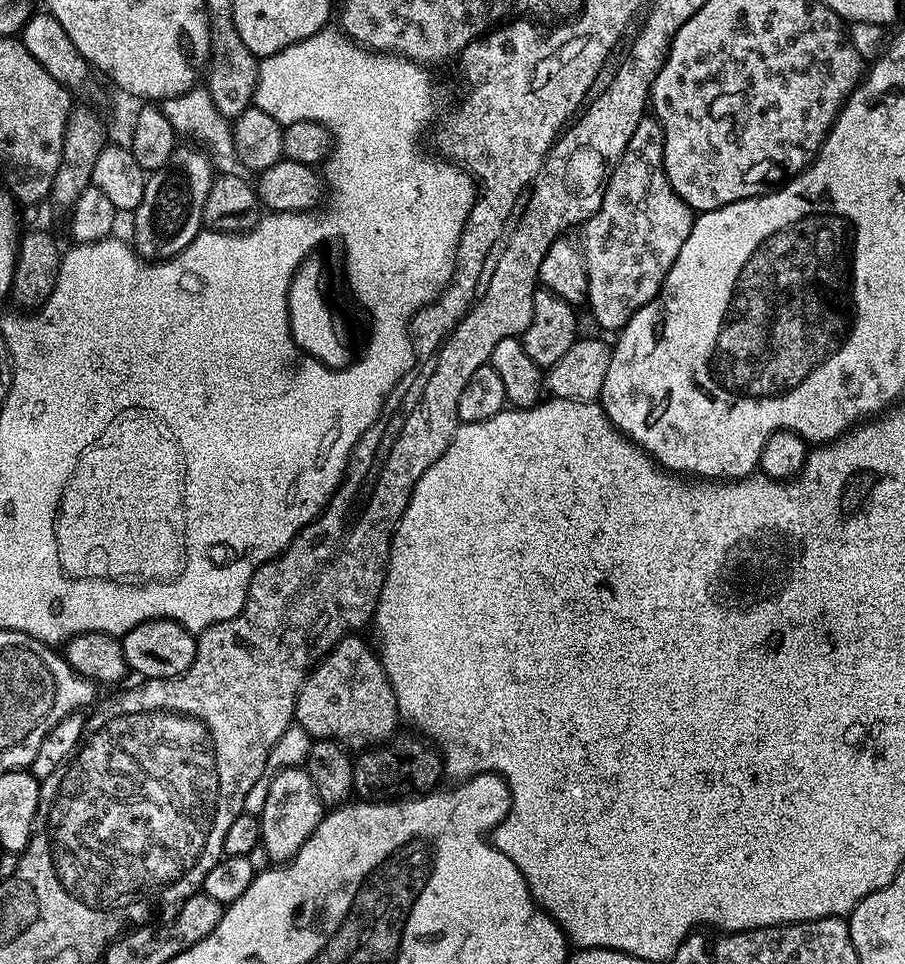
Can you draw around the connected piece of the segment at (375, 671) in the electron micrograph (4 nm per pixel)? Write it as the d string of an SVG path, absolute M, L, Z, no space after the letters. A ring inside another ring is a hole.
M349 634L338 641L308 673L296 696L294 720L317 740L339 740L363 750L387 741L397 731L398 713L392 683L380 665L379 655L373 645L371 648L356 636Z

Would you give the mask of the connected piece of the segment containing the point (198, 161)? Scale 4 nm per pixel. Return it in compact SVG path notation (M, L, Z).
M177 146L163 166L147 177L148 185L132 220L132 240L145 260L166 260L177 256L202 230L206 194L214 179L212 161L207 151Z

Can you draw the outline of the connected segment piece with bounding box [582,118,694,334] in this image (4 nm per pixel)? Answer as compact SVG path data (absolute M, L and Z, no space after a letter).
M655 118L640 120L604 188L600 211L582 228L588 267L586 308L602 327L619 333L639 308L659 294L678 250L690 238L693 219L692 207L672 189L664 169L664 131Z

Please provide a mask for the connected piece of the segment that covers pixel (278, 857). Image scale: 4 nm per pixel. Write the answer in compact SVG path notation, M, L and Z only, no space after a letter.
M307 767L282 768L272 776L270 794L266 794L266 806L259 814L260 844L262 852L272 862L287 862L296 855L298 849L314 834L320 820L326 814L325 805L321 804L314 790L314 782L310 782Z

